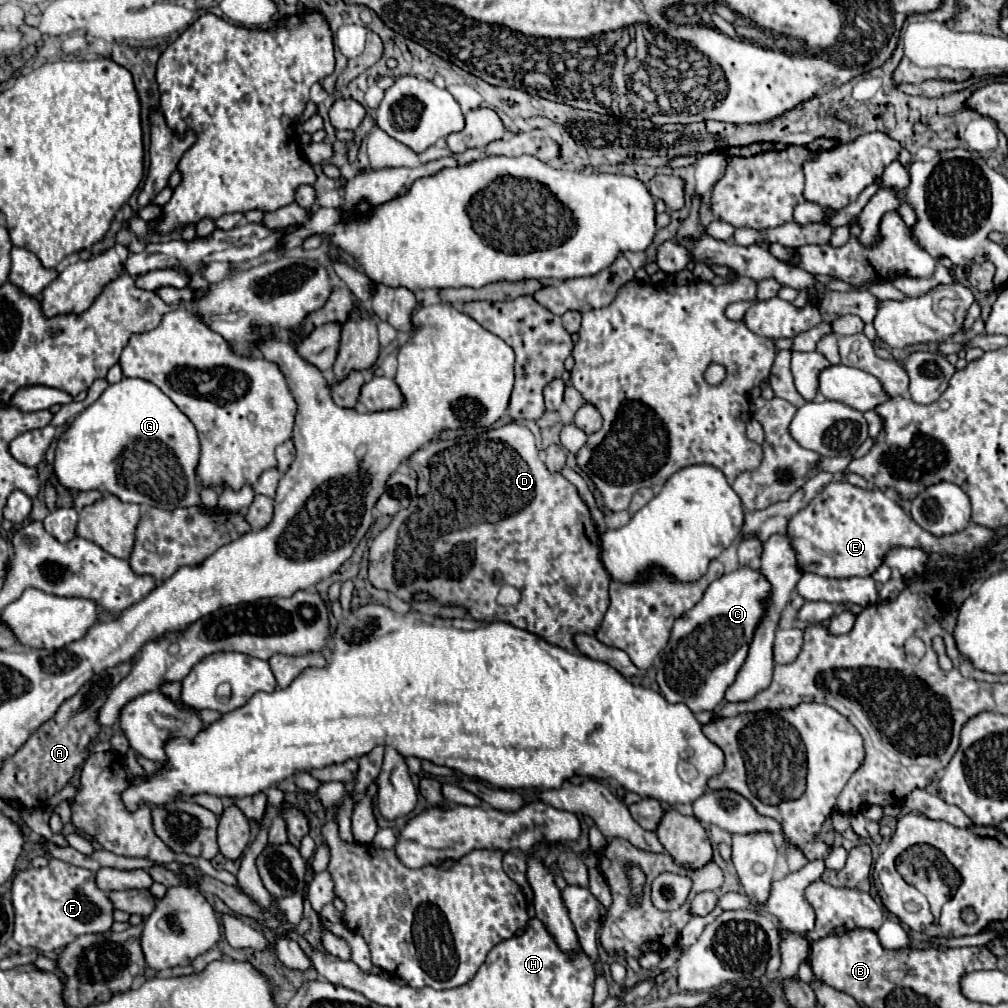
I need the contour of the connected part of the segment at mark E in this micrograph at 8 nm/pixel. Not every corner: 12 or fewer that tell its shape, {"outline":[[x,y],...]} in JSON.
{"outline":[[828,484],[792,516],[800,570],[872,576],[892,546],[972,556],[976,524],[936,538],[884,492]]}

